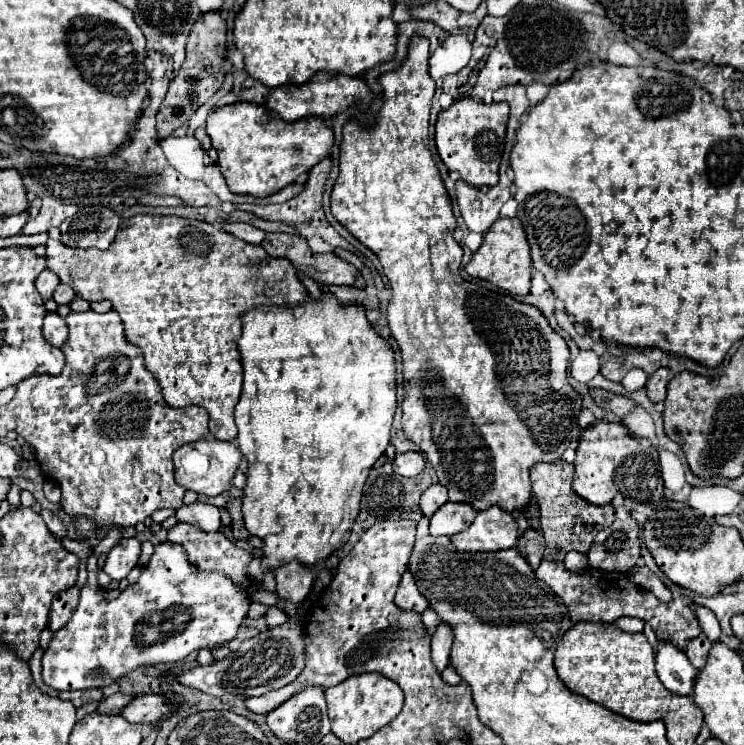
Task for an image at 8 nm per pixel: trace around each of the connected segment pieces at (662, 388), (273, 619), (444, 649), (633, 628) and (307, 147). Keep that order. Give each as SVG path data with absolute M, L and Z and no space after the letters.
M658 368L658 370L648 378L646 392L648 392L648 398L650 398L652 402L664 400L668 380L670 380L670 370L668 370L668 368Z
M268 608L266 614L264 614L264 618L266 618L266 626L268 626L268 628L274 628L274 626L278 626L280 622L286 622L286 620L288 620L286 614L284 614L282 610L278 610L278 608Z
M438 624L438 632L432 638L432 662L438 672L448 666L450 660L450 630L444 624Z
M620 618L620 620L616 622L616 626L620 626L620 628L626 630L626 632L642 632L644 622L638 620L638 618Z
M234 102L214 110L208 116L206 134L218 152L218 168L230 192L256 198L272 196L292 184L300 174L310 172L330 154L334 144L334 134L326 120L310 116L296 122L282 122L268 106L252 102Z

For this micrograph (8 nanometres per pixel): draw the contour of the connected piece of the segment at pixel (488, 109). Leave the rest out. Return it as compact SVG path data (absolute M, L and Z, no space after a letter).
M460 98L448 110L442 110L436 122L436 148L448 170L460 172L462 180L476 188L498 184L498 166L504 152L508 114L510 108L506 102L486 106L472 98Z

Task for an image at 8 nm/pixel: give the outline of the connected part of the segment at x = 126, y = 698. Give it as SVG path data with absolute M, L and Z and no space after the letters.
M118 692L118 694L110 696L110 698L104 698L104 700L100 702L98 712L100 712L100 714L120 714L120 712L130 704L130 700L132 700L134 696L136 696L136 694L122 694L122 692Z

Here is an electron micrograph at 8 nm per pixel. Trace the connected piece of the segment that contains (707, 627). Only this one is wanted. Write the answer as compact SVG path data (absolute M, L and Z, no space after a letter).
M696 606L696 612L698 612L698 622L702 624L704 634L708 636L708 640L710 642L720 642L722 630L720 630L720 624L718 624L716 616L708 608L702 608L702 606Z

